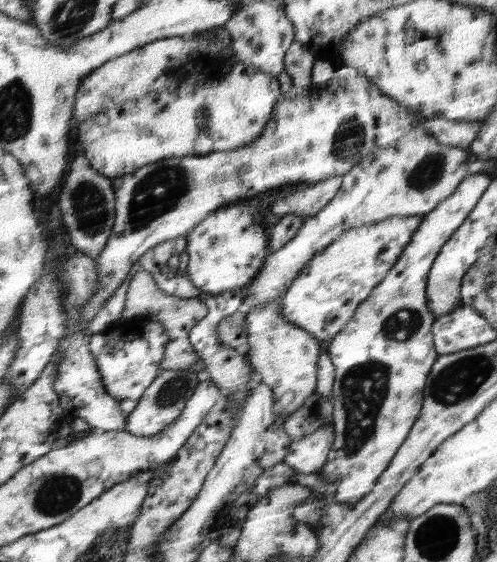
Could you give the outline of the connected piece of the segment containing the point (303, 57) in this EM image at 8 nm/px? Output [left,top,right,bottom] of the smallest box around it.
[284,42,316,86]

